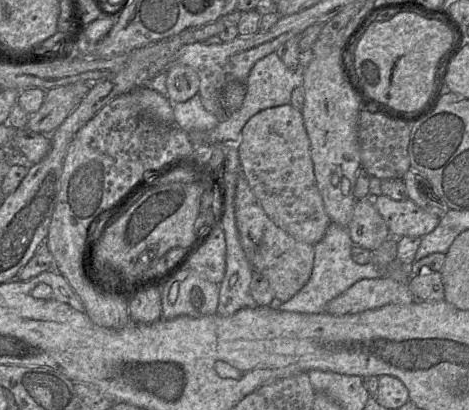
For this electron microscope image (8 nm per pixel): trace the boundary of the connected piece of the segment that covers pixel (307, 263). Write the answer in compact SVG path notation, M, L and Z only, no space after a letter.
M242 172L236 185L235 219L241 246L254 272L268 279L275 299L283 303L289 301L310 279L314 246L297 241L268 217Z

